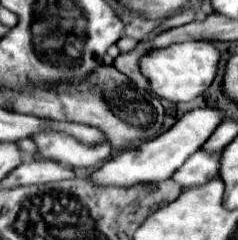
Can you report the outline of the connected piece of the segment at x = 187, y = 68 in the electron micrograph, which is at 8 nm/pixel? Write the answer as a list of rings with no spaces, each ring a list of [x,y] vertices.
[[[192,41],[192,43],[176,43],[168,49],[158,49],[142,57],[140,67],[146,79],[152,85],[152,91],[168,101],[184,103],[200,97],[216,79],[220,63],[220,51],[210,41]]]

